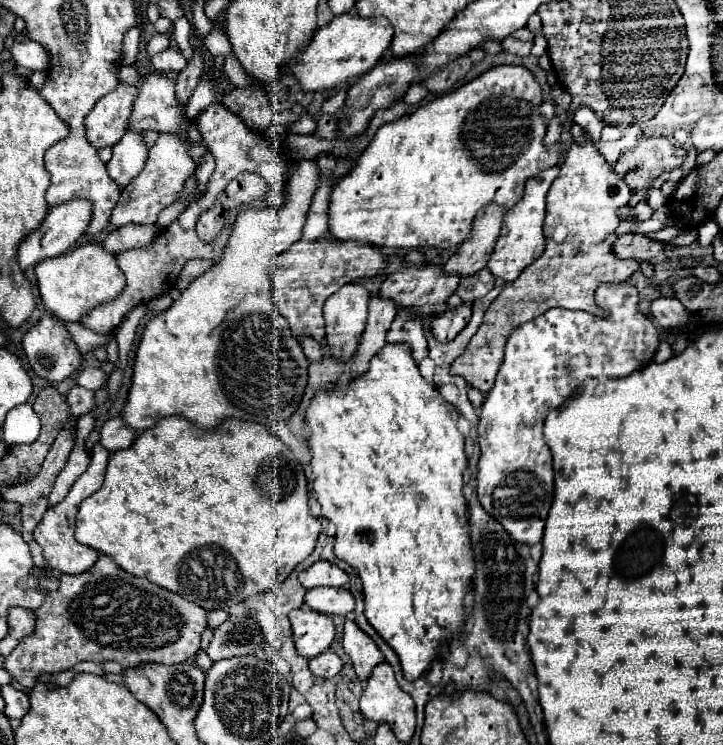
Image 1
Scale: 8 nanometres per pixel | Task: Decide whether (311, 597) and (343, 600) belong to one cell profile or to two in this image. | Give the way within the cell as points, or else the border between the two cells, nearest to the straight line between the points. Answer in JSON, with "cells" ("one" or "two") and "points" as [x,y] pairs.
{"cells":"one","points":[[336,606]]}

